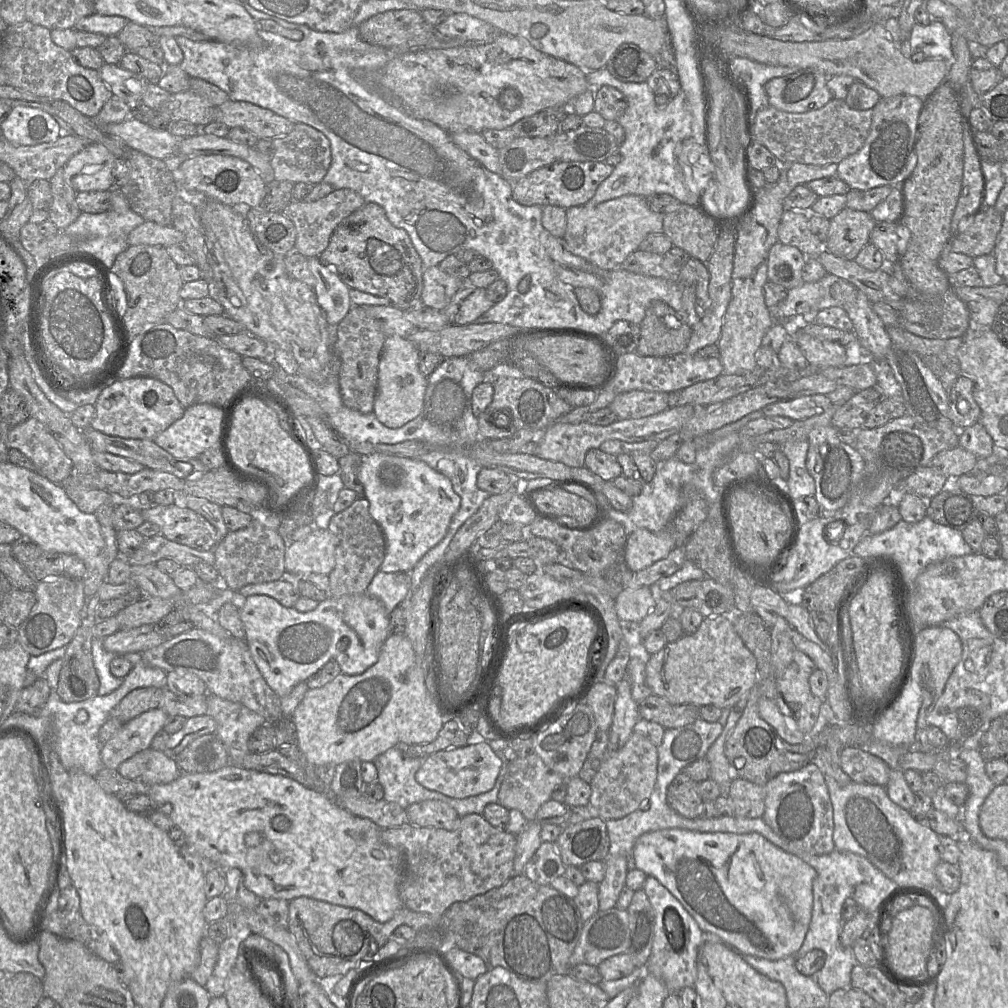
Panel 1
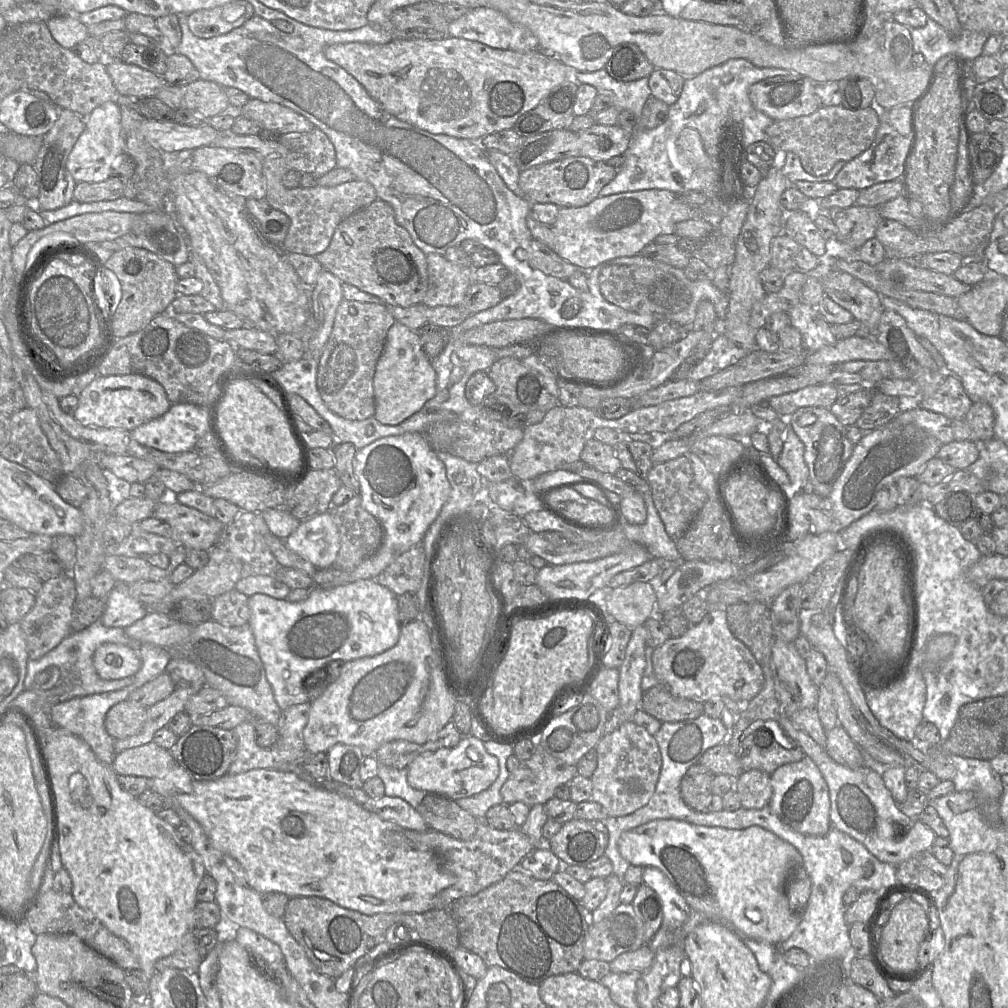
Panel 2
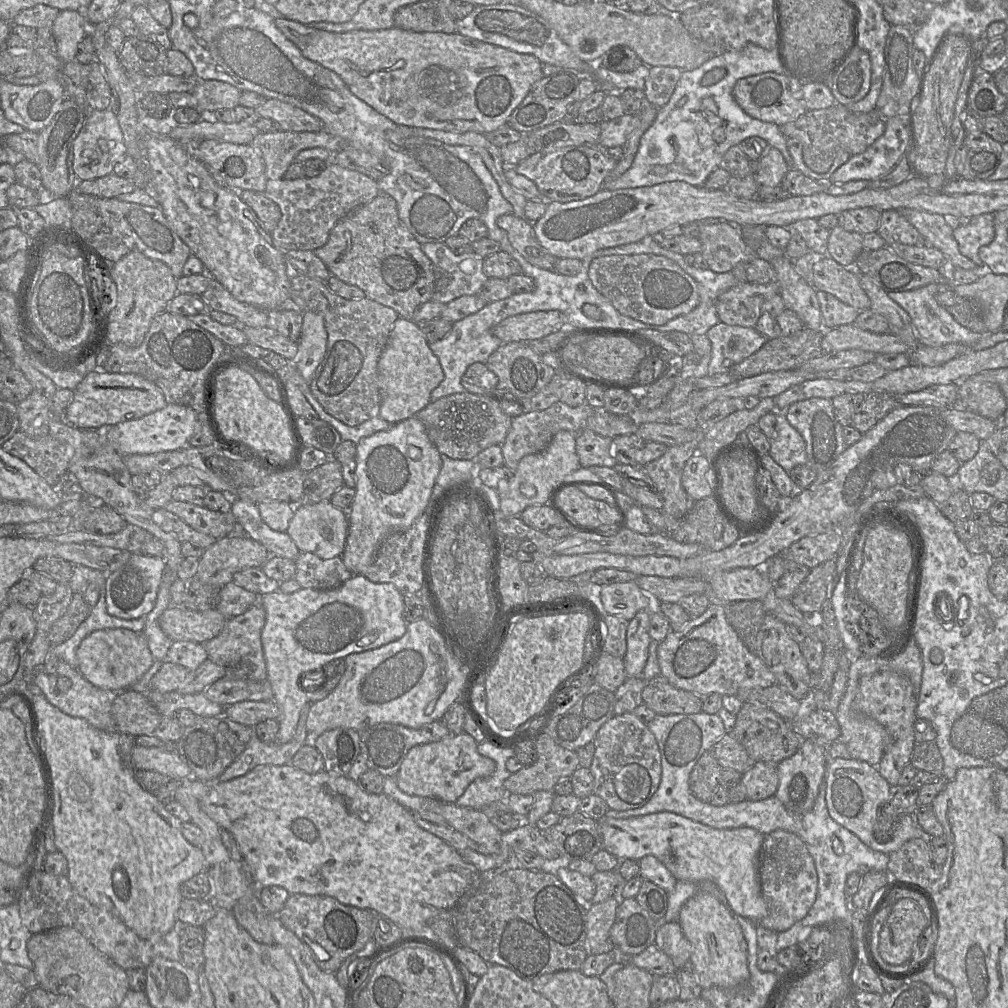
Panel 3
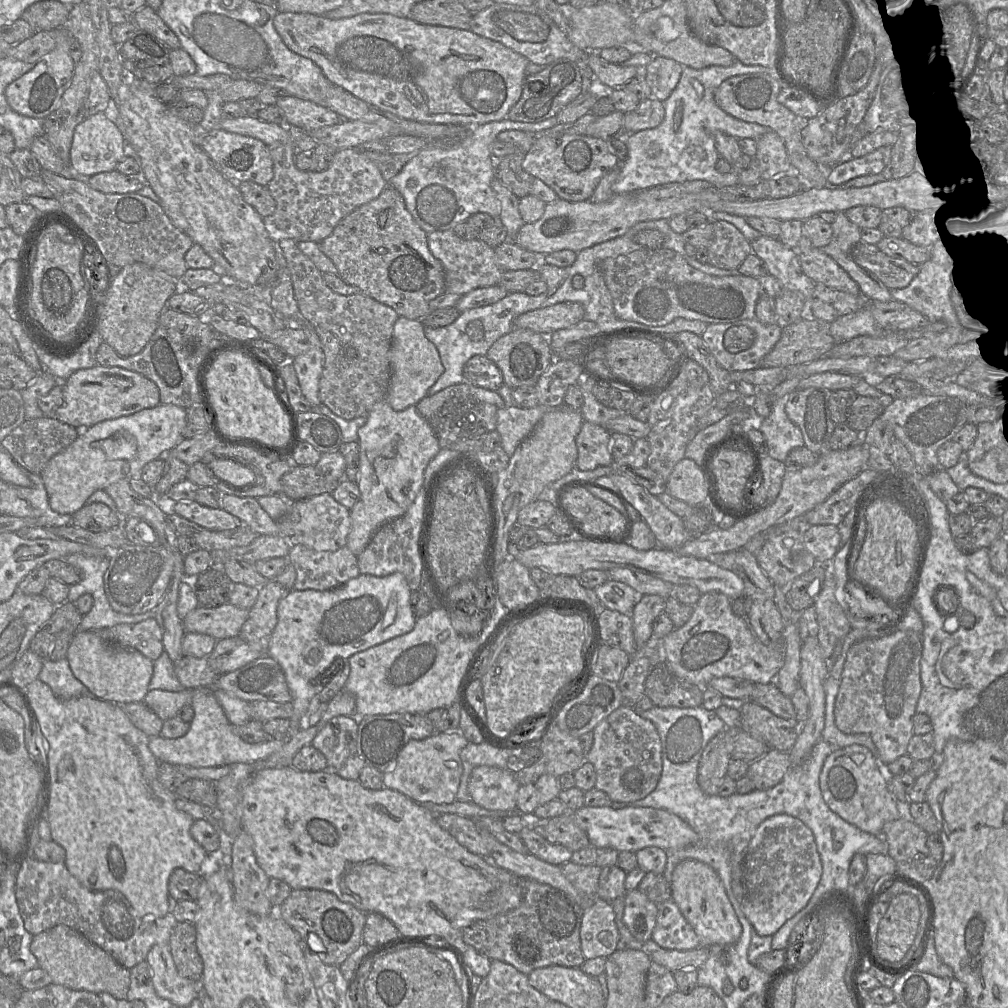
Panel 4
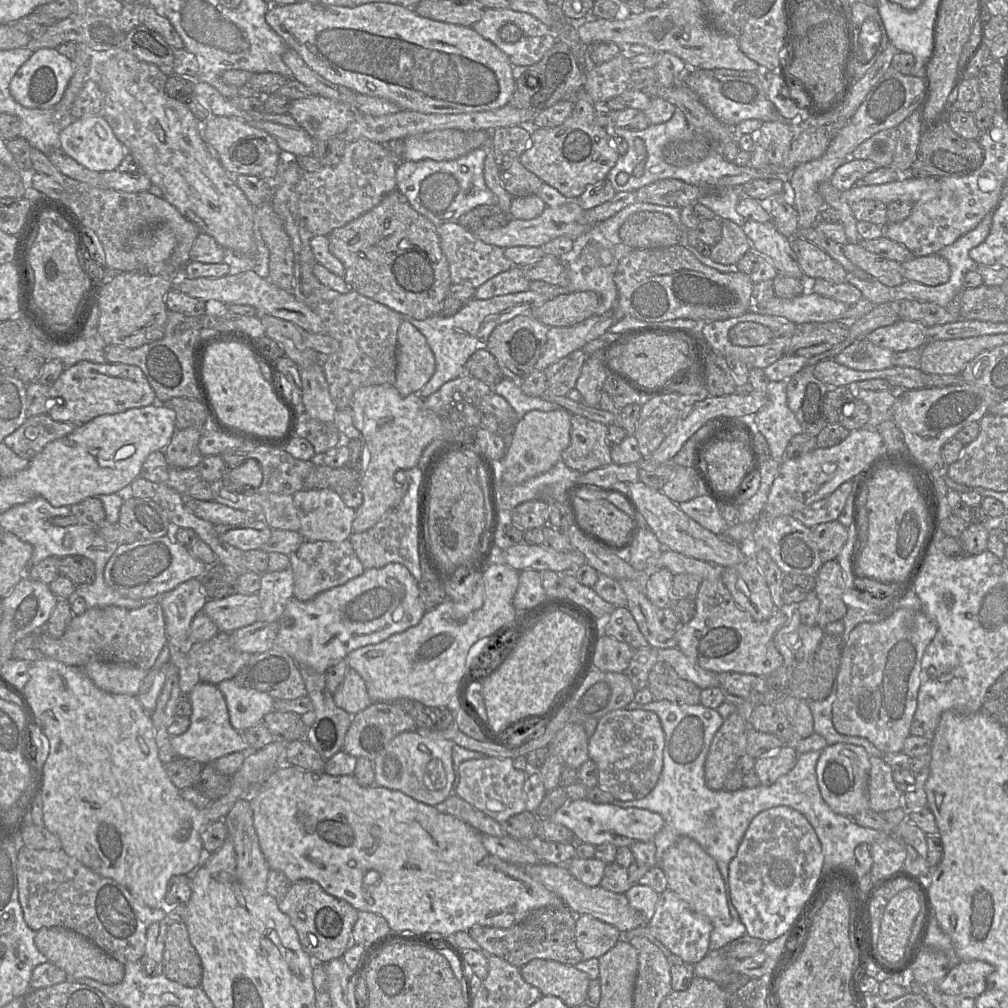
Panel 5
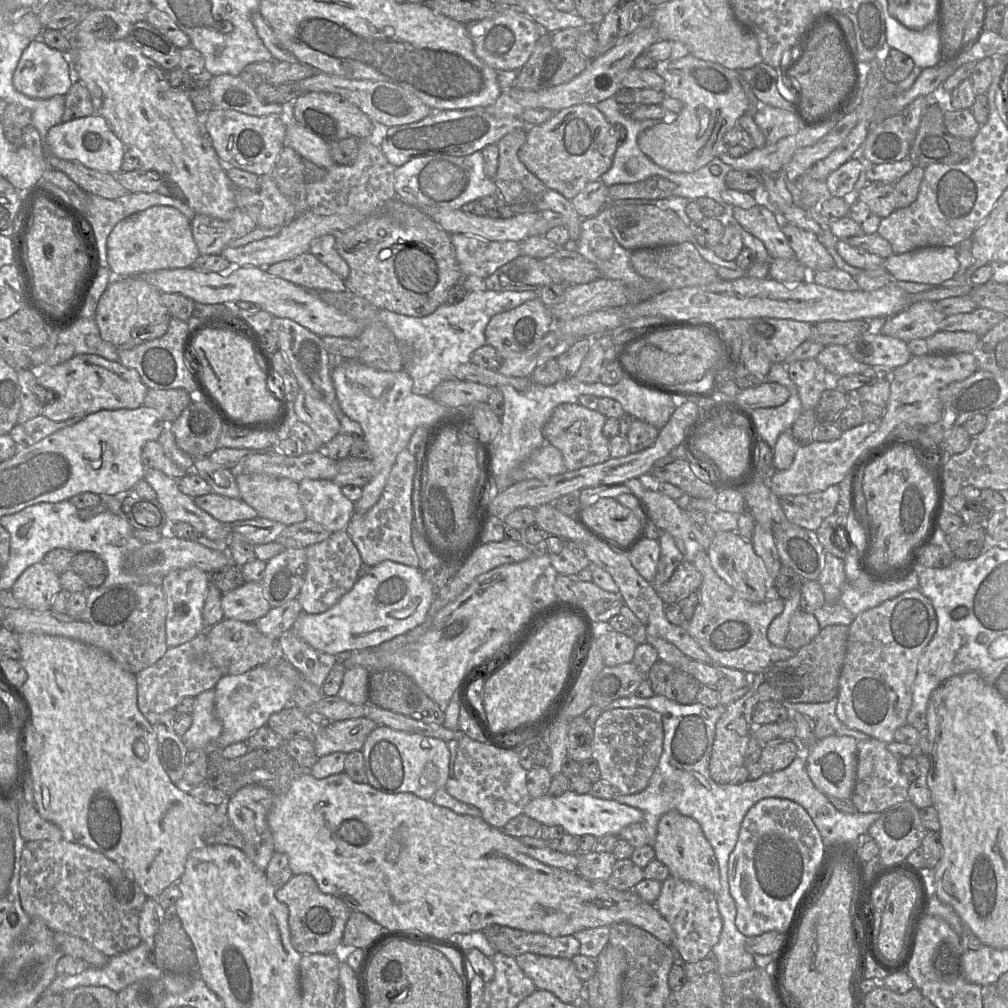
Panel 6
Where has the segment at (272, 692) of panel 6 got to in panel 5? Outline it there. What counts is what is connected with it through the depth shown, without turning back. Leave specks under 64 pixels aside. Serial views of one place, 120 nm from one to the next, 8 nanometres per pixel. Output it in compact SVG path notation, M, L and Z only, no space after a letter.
M233 679L223 680L217 684L217 687L225 697L230 723L238 732L243 732L249 727L263 722L264 717L274 711L275 699L265 692L240 687Z

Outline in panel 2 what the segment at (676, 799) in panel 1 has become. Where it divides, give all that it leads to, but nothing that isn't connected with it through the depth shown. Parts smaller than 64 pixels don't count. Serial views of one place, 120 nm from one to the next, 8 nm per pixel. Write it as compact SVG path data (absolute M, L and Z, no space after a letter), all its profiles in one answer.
M700 763L688 769L681 781L680 793L683 801L690 808L705 812L713 795L711 783L714 776Z

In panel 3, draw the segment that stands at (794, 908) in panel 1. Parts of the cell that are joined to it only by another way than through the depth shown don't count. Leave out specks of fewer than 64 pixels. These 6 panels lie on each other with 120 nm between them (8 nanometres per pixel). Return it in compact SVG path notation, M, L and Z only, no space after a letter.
M669 811L625 819L604 816L597 821L602 836L603 849L619 860L639 861L647 855L655 856L677 881L691 881L698 884L704 881L714 882L724 893L728 902L726 907L731 913L739 914L756 923L768 914L758 872L758 855L765 835L759 831L750 827L715 829Z

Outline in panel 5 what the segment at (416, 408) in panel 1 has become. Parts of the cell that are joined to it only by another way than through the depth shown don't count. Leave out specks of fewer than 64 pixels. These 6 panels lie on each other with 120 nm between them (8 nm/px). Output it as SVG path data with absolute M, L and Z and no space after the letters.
M405 319L401 321L397 333L396 360L396 380L394 386L402 396L418 393L435 372L435 356L425 336Z

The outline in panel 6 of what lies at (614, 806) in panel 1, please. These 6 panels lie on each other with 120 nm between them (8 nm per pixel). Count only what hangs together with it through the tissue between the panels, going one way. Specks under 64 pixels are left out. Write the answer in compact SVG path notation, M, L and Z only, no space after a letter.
M646 707L605 709L594 724L592 758L600 769L600 779L612 785L621 795L644 790L658 765L663 750L663 722L659 712Z

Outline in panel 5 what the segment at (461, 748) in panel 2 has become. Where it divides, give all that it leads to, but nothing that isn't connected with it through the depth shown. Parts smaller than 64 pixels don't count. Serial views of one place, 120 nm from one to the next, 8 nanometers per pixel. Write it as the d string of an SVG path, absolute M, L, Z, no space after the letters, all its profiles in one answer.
M405 731L395 736L373 761L374 785L398 790L426 805L437 806L453 794L454 782L452 749L455 743L447 739L432 739L423 731Z

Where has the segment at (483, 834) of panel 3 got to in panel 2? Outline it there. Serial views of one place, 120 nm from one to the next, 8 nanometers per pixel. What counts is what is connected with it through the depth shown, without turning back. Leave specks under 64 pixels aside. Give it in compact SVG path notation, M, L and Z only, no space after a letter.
M428 793L416 807L416 810L425 820L428 829L442 832L462 841L470 840L476 833L479 821L484 821L484 819L477 819L468 811L460 808L455 800L433 793Z

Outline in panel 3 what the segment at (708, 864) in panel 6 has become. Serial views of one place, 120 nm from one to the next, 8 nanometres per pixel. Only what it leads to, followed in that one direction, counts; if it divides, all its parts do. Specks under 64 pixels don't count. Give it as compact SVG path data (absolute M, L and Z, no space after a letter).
M699 891L680 910L679 923L691 944L689 966L702 989L730 988L749 979L748 946L739 922L714 895Z

